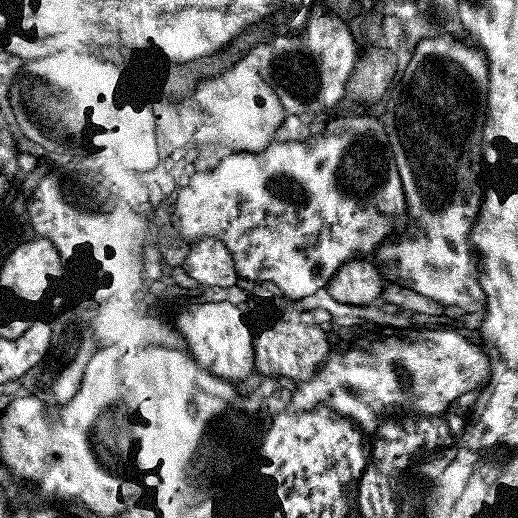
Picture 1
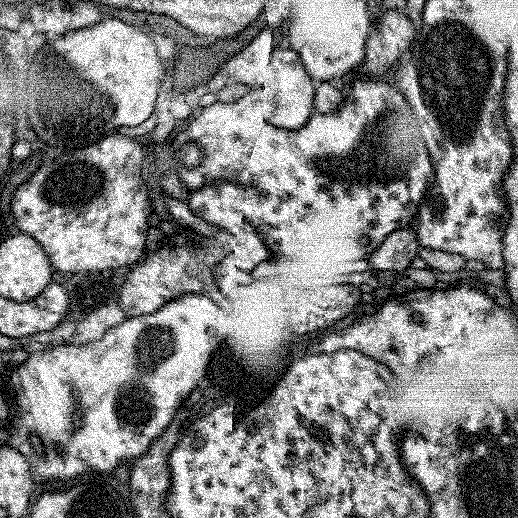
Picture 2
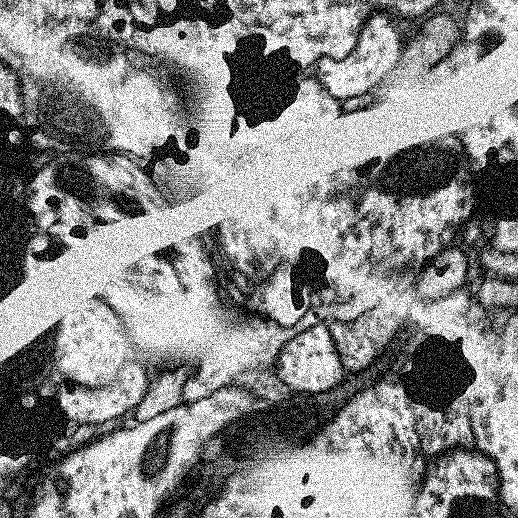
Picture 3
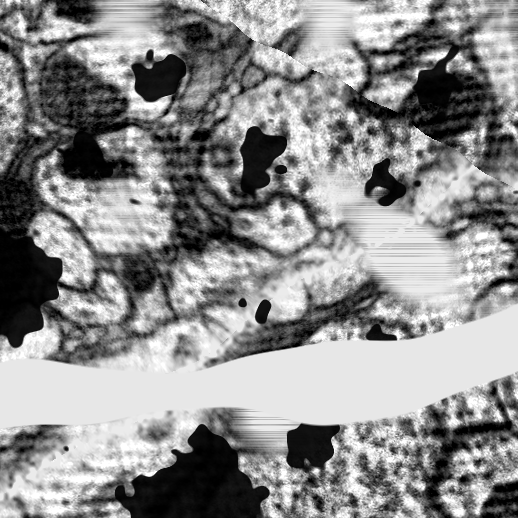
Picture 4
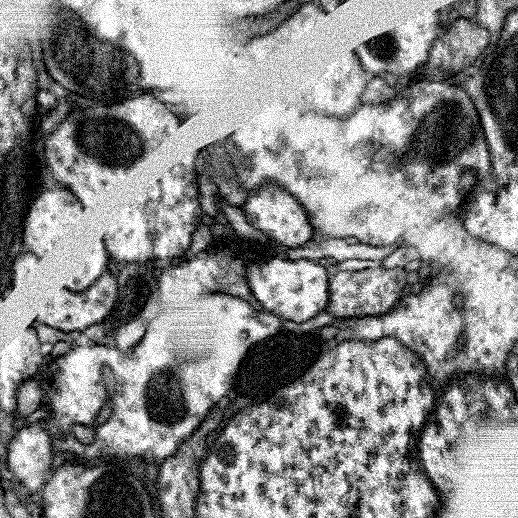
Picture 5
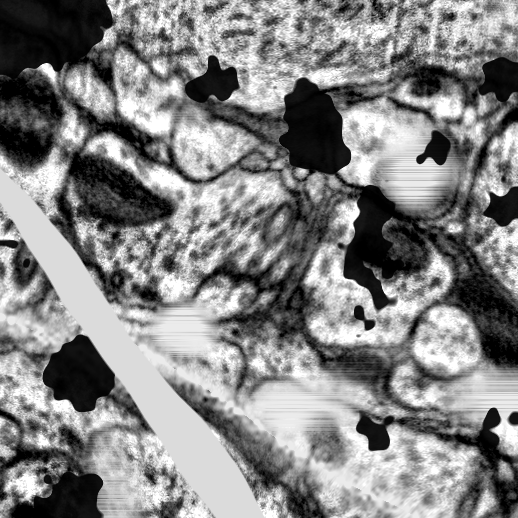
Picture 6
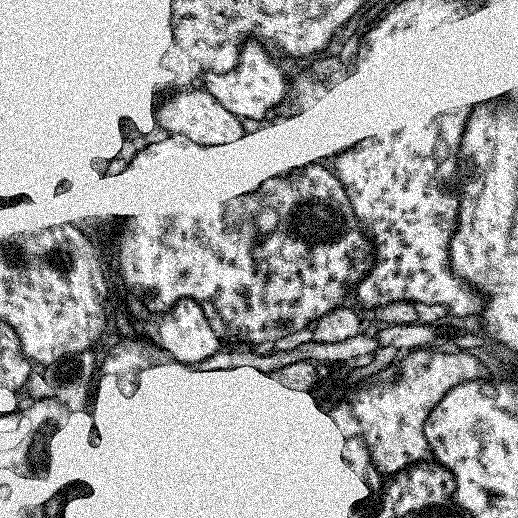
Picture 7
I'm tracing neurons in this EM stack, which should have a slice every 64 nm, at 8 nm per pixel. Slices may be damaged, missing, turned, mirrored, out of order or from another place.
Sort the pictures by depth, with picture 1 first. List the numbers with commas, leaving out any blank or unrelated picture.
1, 5, 2, 6, 4, 3, 7

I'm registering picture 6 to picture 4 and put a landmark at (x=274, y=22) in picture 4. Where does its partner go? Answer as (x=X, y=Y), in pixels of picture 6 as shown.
(x=249, y=96)

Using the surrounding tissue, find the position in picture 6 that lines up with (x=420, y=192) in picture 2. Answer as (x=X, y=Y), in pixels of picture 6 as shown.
(x=74, y=222)

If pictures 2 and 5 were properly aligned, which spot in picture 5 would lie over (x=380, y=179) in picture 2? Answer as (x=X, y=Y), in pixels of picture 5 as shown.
(x=429, y=165)

